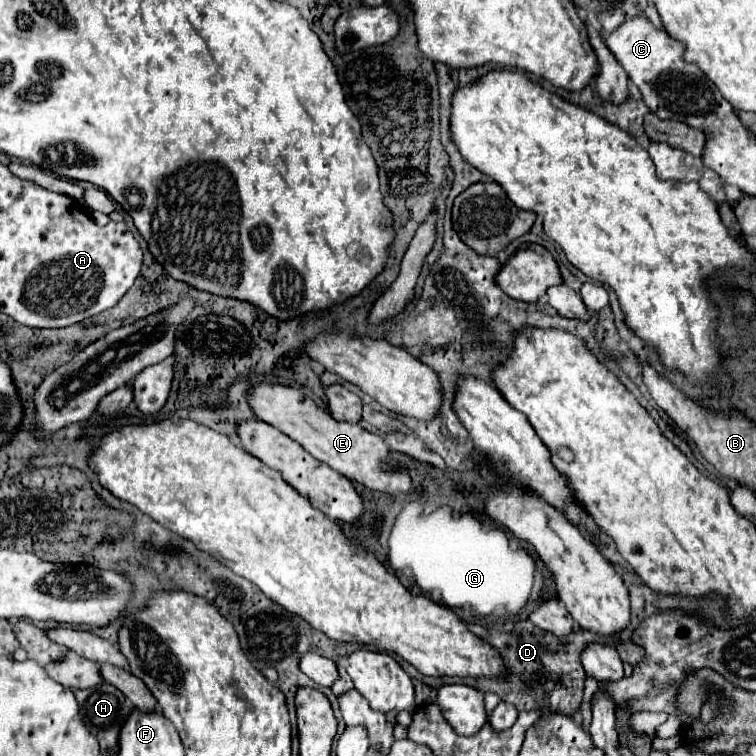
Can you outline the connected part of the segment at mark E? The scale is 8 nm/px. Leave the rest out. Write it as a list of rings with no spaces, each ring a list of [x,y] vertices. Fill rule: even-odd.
[[[254,383],[250,385],[246,399],[248,399],[252,413],[260,421],[276,427],[278,431],[288,435],[292,441],[298,441],[312,457],[330,465],[340,475],[354,479],[376,491],[398,493],[398,491],[410,489],[410,477],[406,471],[392,471],[392,473],[382,471],[380,463],[384,461],[384,457],[388,457],[388,447],[378,435],[362,429],[358,423],[336,421],[328,411],[320,409],[298,387],[274,385],[274,383]]]

